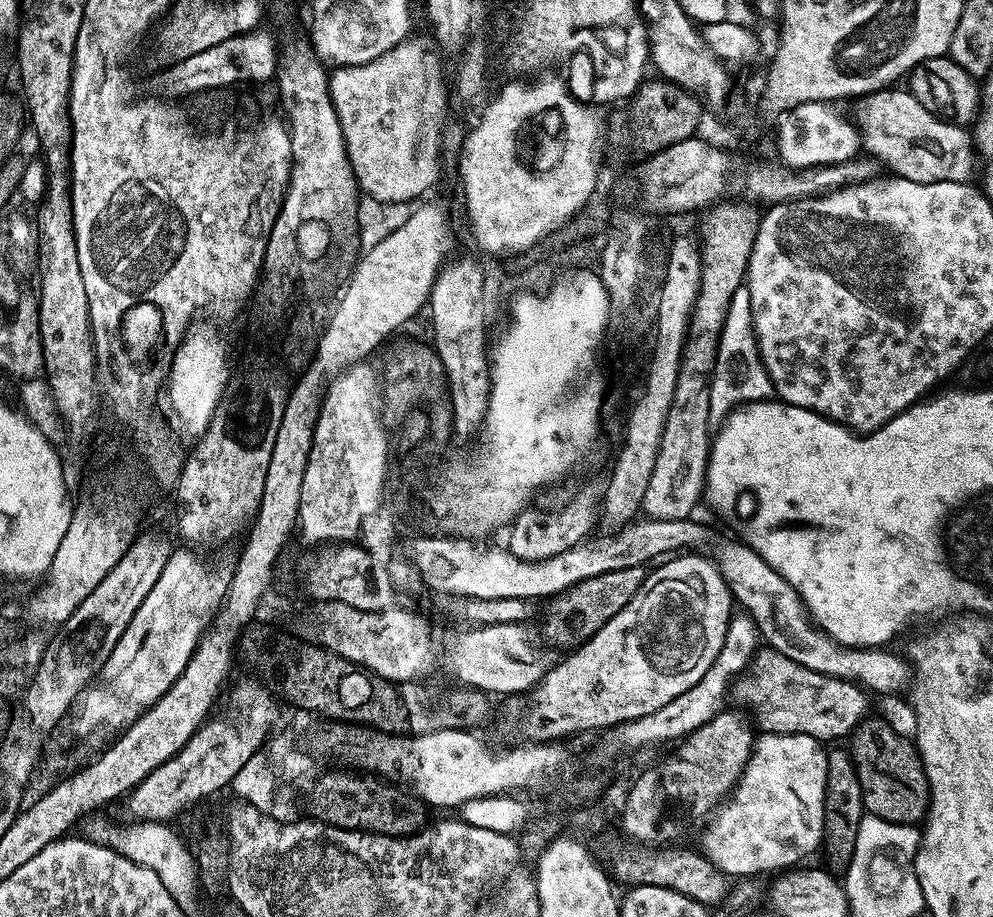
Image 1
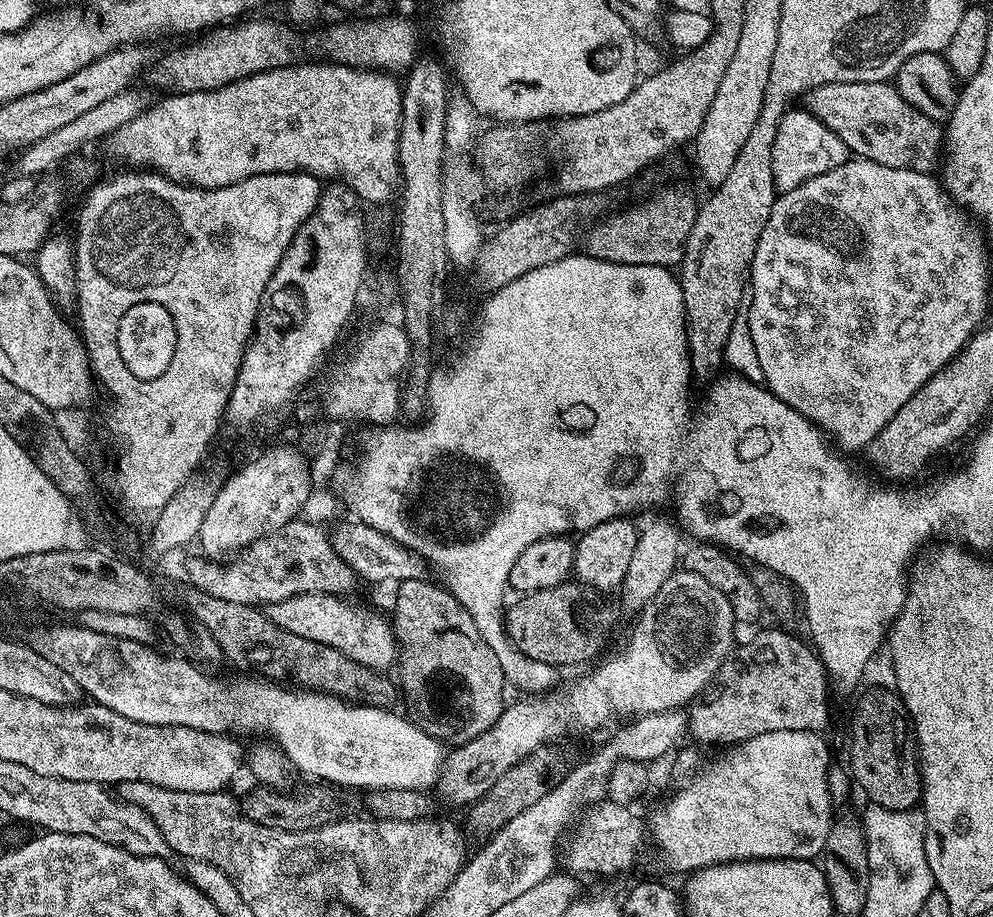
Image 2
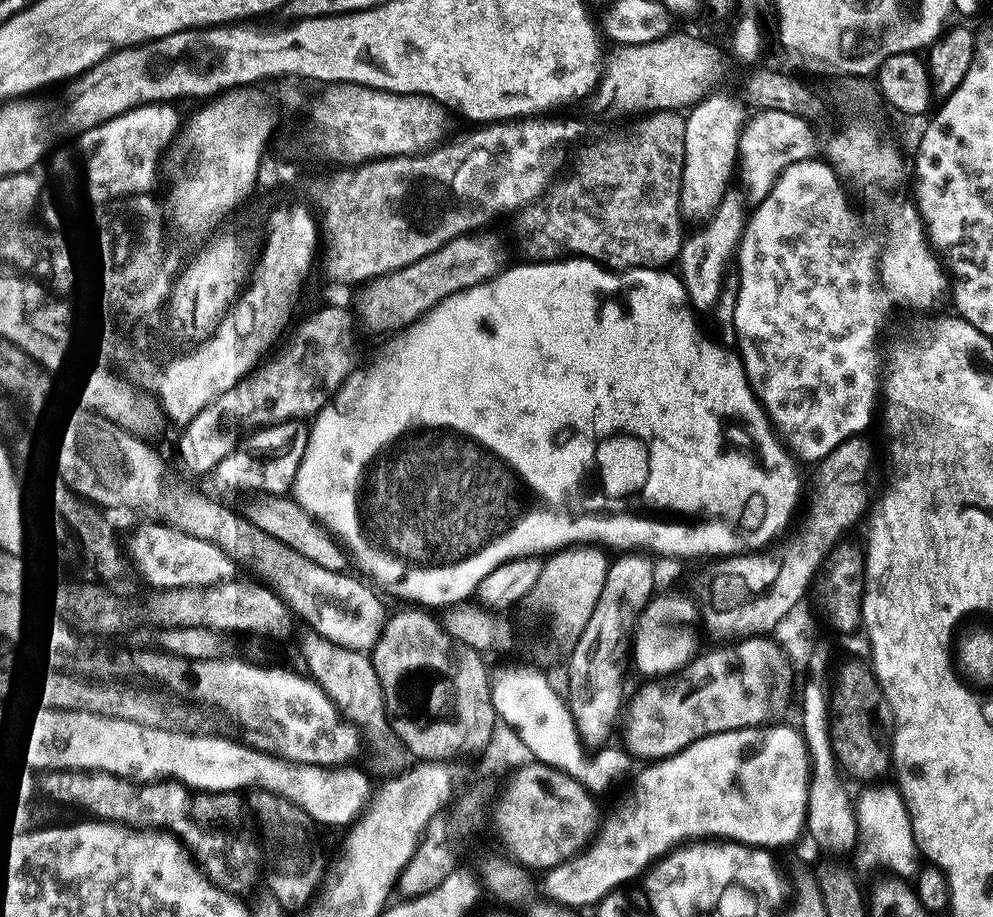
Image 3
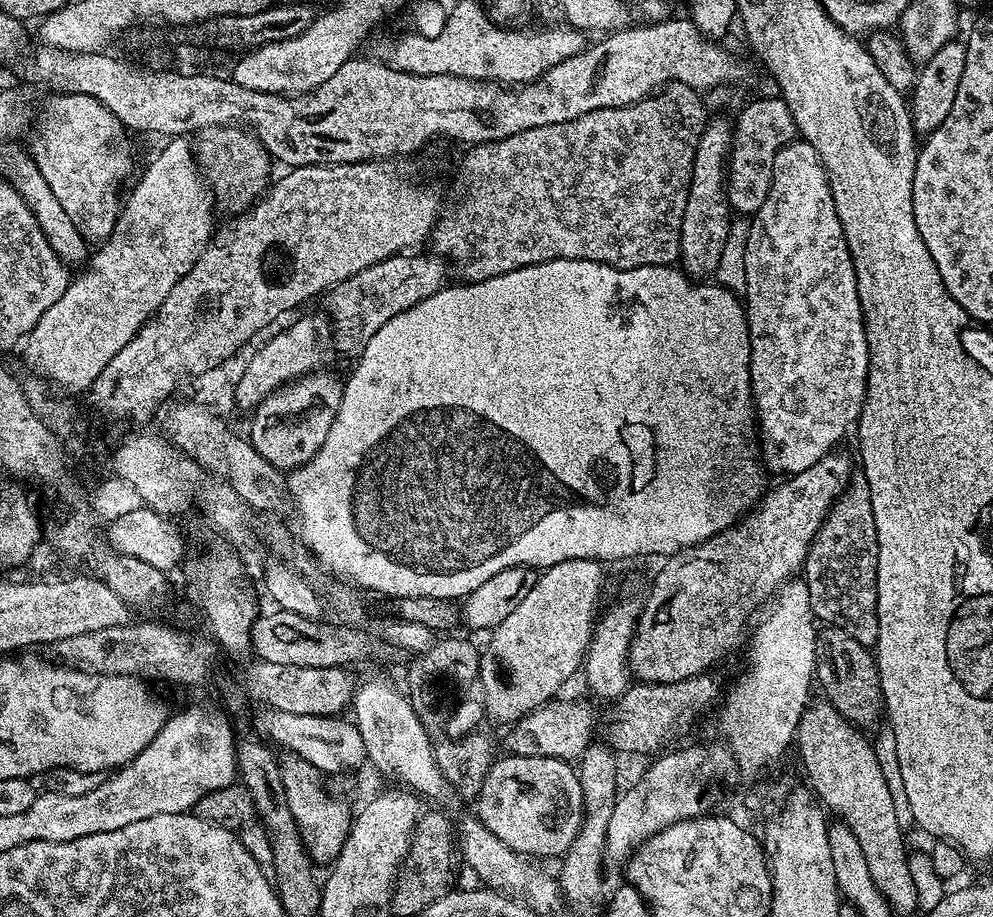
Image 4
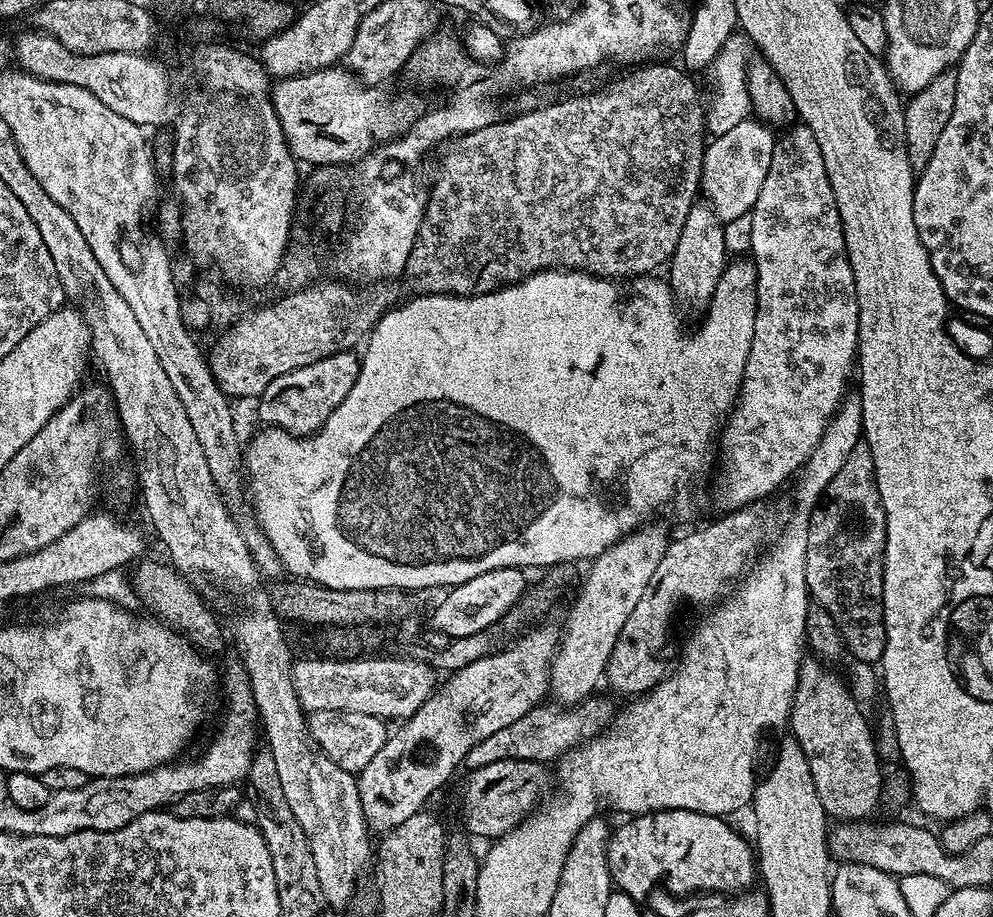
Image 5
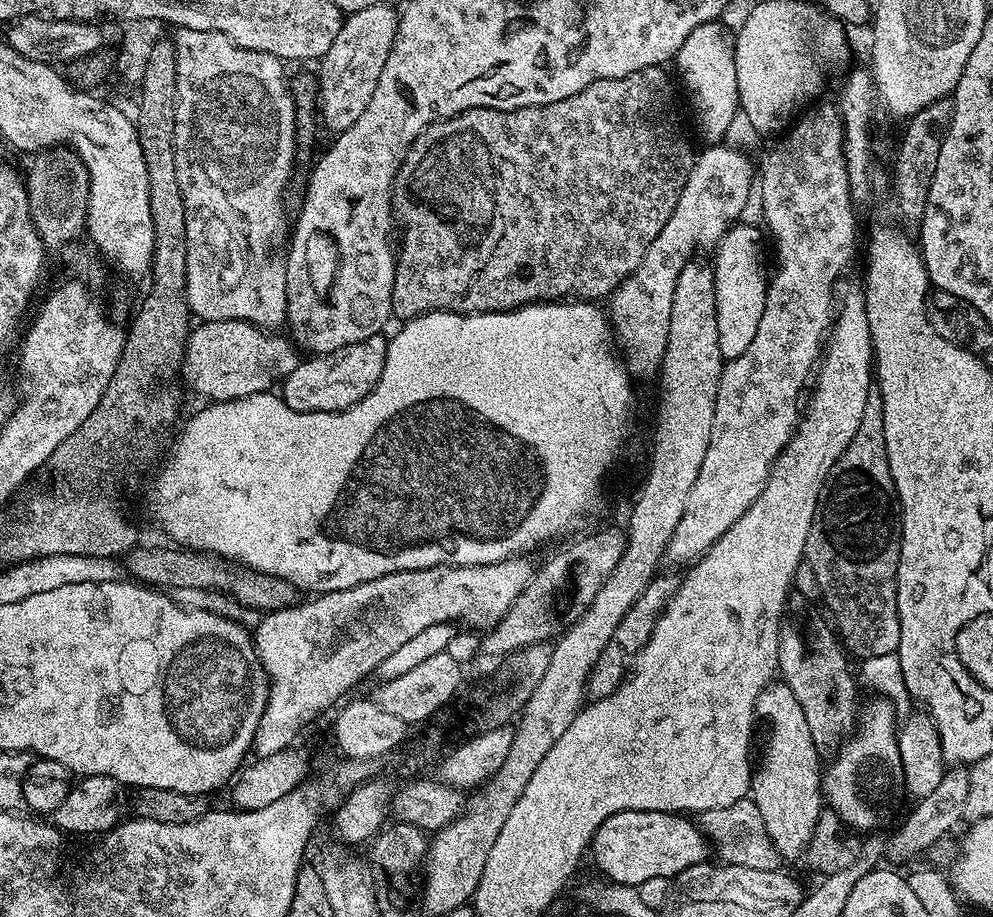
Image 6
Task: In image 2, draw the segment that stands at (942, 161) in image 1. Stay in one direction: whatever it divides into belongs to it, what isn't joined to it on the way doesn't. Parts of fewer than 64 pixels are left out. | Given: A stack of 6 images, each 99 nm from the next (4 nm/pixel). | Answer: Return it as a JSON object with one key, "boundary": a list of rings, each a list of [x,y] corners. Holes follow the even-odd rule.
{"boundary":[[[874,81],[823,83],[804,92],[800,102],[805,111],[833,130],[853,155],[891,168],[931,171],[943,149],[944,134],[939,123],[910,106],[893,83]]]}

